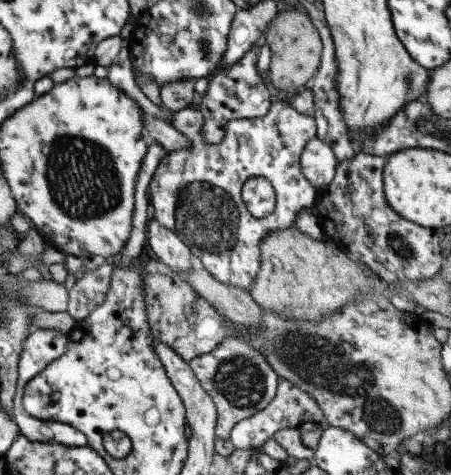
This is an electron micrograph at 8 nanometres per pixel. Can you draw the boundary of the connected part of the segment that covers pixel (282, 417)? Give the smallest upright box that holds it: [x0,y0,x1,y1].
[229,377,329,449]

